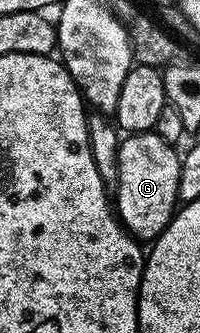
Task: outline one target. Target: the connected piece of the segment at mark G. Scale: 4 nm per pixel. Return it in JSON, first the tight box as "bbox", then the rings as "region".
{"bbox":[114,132,181,240],"region":[[[154,132],[128,134],[118,152],[118,184],[114,210],[133,239],[154,240],[167,228],[178,209],[178,176],[181,155],[173,143]]]}

